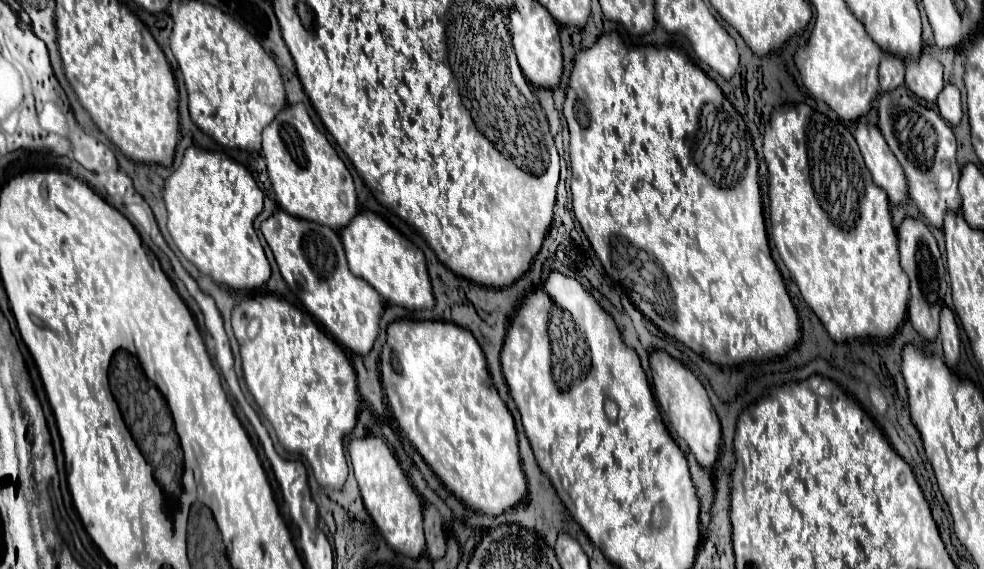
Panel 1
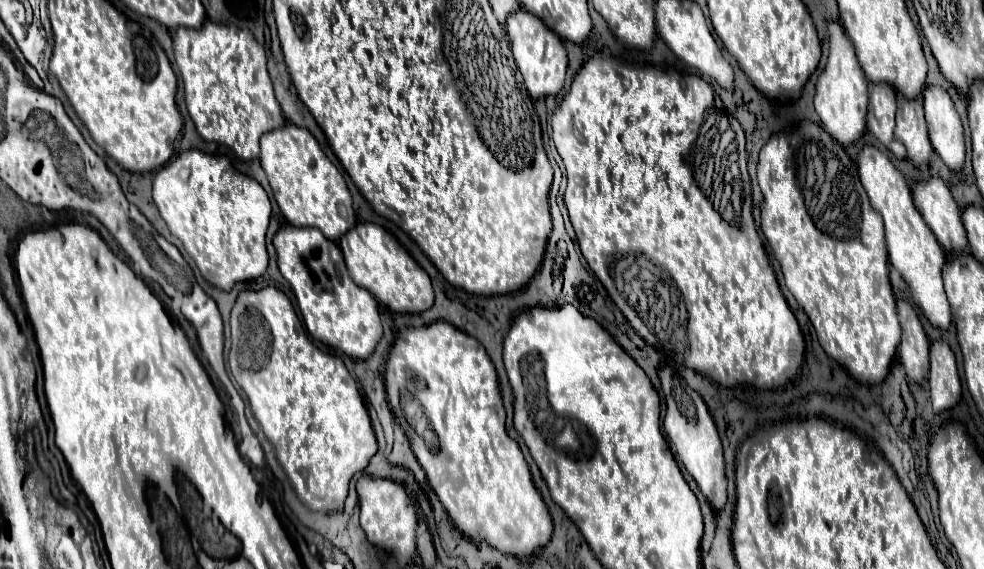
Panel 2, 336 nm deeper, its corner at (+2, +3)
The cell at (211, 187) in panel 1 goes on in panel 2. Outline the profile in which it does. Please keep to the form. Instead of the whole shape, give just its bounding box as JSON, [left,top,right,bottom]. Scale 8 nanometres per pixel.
[153,149,271,291]

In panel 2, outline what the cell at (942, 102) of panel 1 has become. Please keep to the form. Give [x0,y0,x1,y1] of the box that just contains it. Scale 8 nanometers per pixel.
[923,85,965,171]

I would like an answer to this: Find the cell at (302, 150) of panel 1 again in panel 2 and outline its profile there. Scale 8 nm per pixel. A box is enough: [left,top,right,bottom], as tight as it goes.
[261,121,355,241]

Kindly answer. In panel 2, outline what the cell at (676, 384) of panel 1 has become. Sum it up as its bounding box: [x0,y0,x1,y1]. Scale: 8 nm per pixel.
[659,367,727,511]

